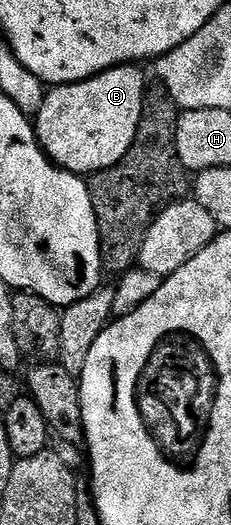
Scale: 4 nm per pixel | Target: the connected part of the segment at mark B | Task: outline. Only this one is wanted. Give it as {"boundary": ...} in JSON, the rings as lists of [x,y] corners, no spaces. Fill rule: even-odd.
{"boundary":[[[119,64],[89,80],[55,85],[45,95],[42,110],[34,118],[34,127],[39,147],[44,149],[52,163],[65,168],[67,172],[73,172],[75,176],[88,178],[114,166],[124,157],[134,142],[138,122],[142,118],[146,83],[144,84],[144,72],[140,68],[143,67],[136,64]]]}

